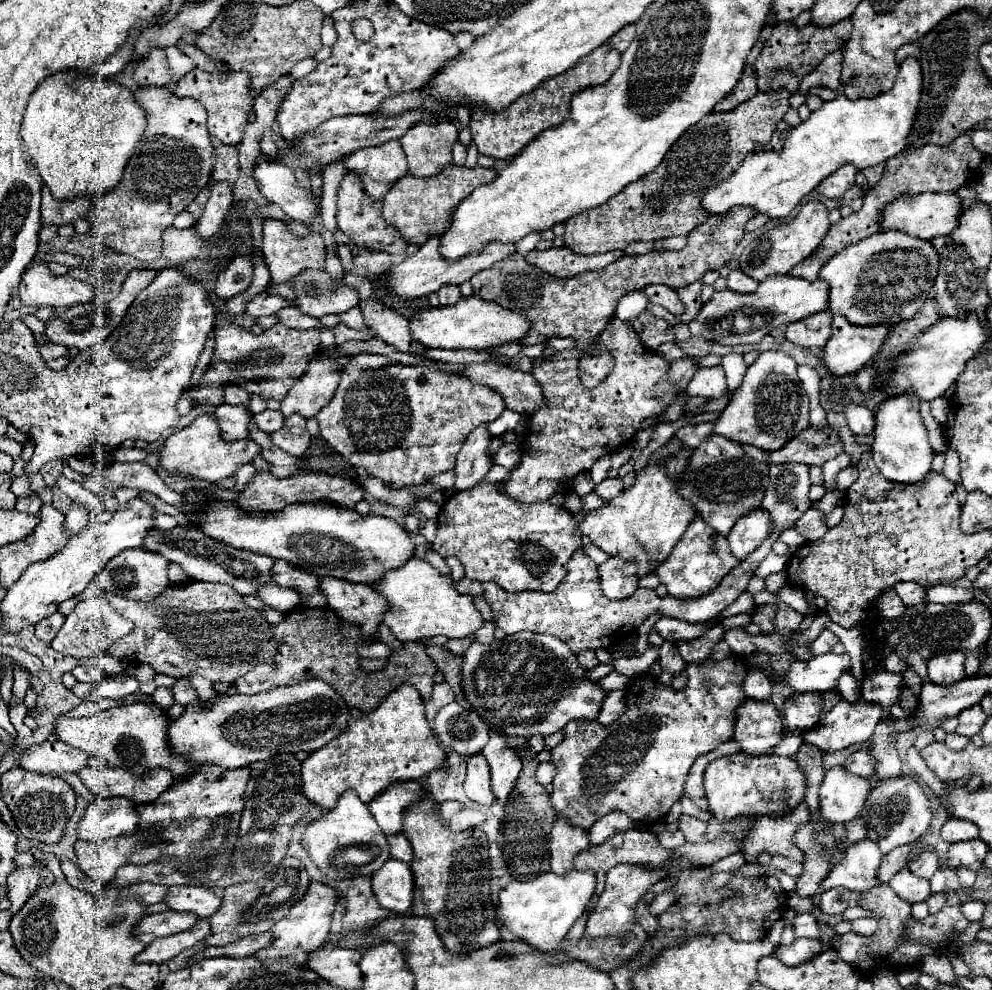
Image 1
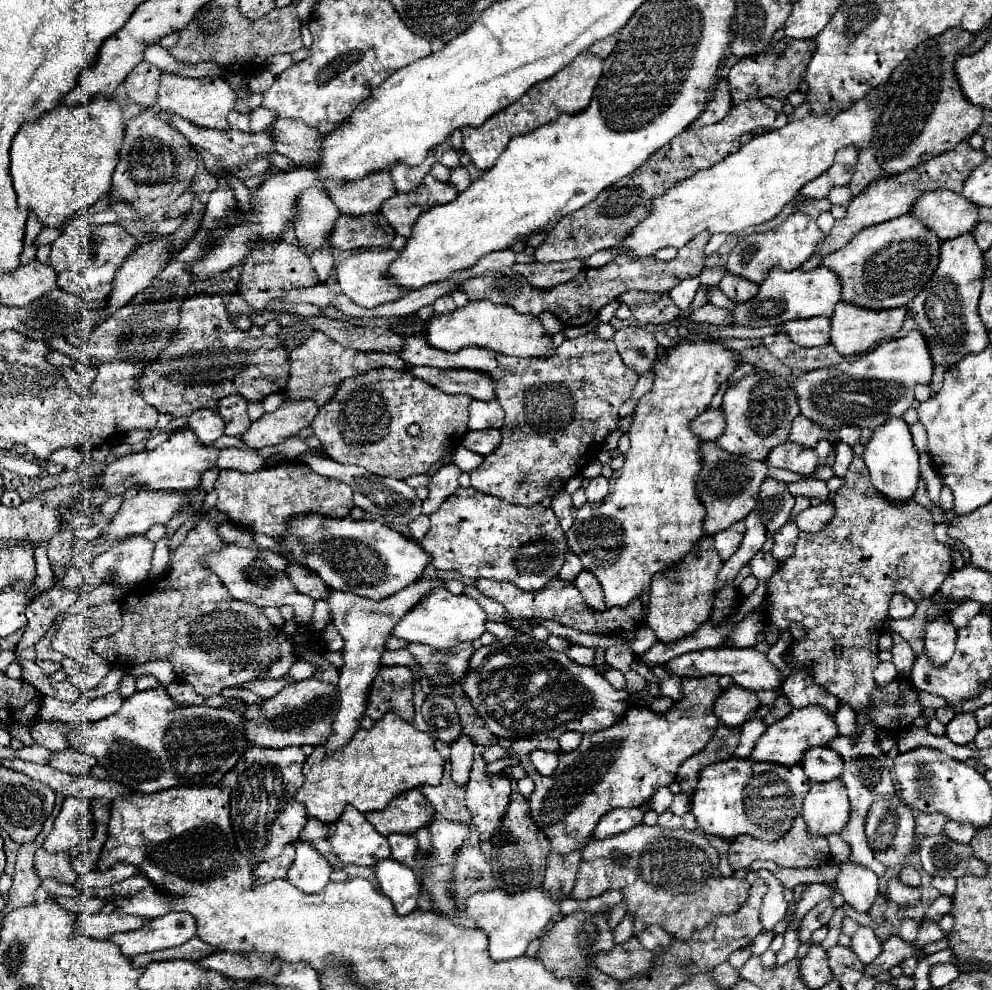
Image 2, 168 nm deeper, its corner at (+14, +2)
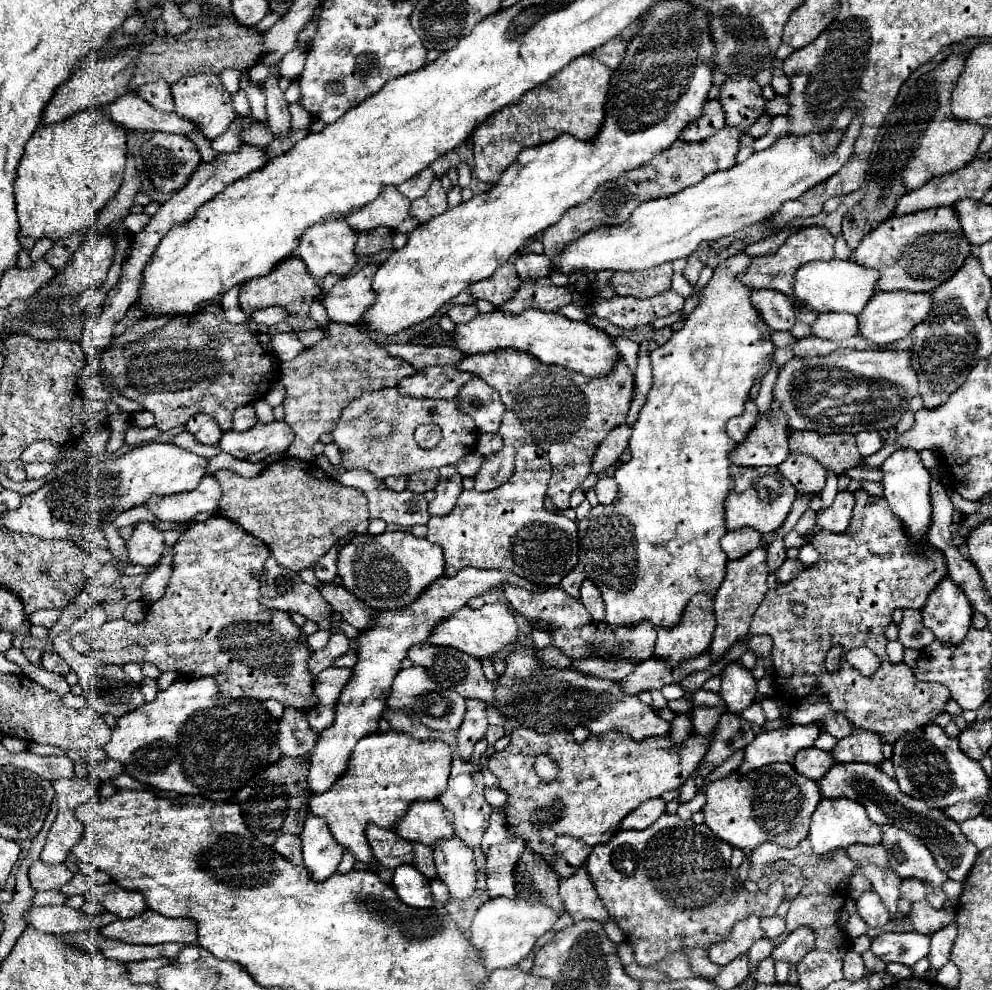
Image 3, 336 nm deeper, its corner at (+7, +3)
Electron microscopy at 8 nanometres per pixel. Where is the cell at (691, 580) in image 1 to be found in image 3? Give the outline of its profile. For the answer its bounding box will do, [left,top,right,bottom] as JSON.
[654,594,714,664]

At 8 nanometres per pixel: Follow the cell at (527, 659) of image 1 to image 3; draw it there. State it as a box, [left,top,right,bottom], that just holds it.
[494,644,670,742]

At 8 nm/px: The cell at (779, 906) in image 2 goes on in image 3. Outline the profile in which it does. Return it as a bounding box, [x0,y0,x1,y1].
[762,916,786,938]

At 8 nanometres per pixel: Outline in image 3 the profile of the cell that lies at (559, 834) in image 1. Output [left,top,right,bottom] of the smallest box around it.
[560,866,608,922]

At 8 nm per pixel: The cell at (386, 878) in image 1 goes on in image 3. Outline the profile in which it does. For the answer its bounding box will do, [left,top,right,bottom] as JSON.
[392,864,434,908]

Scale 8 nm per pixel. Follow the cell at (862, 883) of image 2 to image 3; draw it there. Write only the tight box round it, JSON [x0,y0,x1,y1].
[856,890,890,928]

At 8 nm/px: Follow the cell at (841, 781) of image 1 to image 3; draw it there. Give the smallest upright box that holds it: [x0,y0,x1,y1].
[808,798,882,856]

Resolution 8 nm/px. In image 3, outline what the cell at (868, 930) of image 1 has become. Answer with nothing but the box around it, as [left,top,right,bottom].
[870,932,930,968]

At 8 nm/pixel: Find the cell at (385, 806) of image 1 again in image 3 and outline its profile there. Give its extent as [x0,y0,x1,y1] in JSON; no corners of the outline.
[392,800,454,846]

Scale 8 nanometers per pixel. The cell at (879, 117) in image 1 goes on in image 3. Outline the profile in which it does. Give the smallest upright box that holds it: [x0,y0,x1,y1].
[516,114,862,278]

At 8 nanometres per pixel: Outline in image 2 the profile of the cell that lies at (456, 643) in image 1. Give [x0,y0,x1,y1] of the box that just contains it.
[407,645,473,687]

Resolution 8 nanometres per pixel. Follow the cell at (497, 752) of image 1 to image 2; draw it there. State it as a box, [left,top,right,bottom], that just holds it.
[465,746,511,841]

